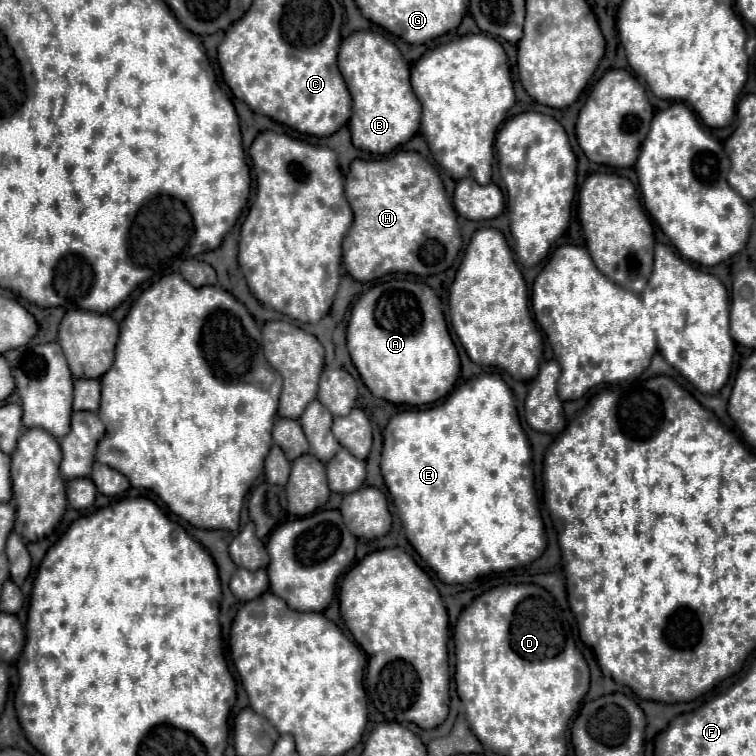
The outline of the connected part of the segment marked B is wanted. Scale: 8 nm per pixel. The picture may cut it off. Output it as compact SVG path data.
M356 31L356 33L348 35L340 45L338 69L352 95L352 117L350 117L348 127L350 127L352 143L358 149L366 149L376 155L386 155L386 153L394 151L398 145L408 143L416 135L416 131L420 127L422 109L420 109L418 97L414 95L414 91L410 87L410 65L404 61L402 53L390 39L386 39L382 33L374 33L374 31Z

